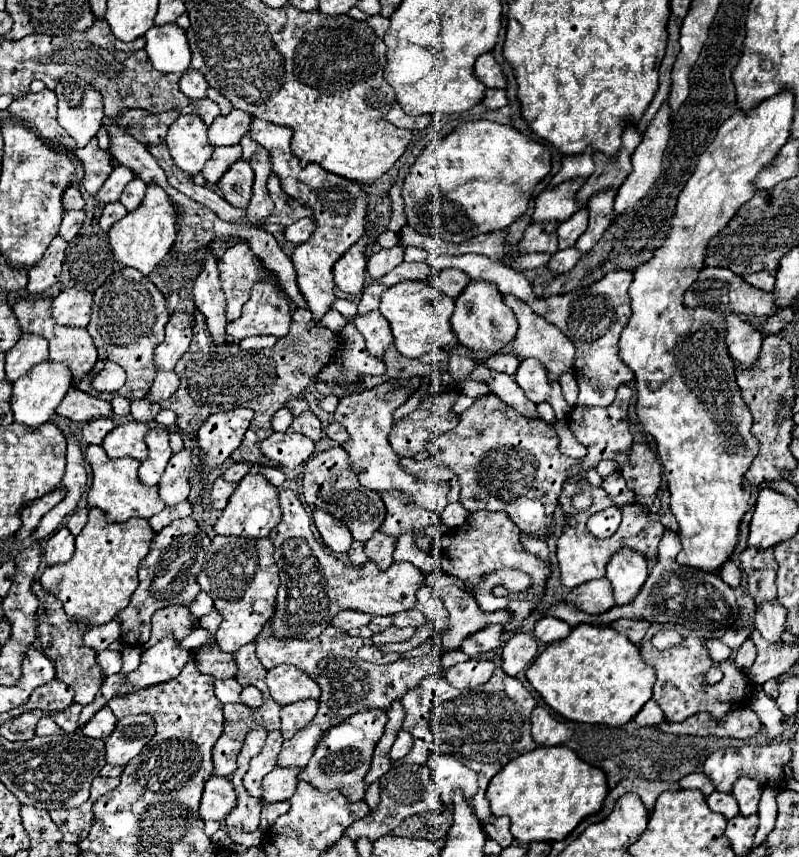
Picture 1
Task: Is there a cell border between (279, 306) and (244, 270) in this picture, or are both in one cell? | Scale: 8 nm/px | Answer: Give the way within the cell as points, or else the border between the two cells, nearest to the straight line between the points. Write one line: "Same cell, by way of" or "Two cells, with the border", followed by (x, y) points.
Two cells, with the border (228, 322), (241, 318), (242, 308), (250, 299), (253, 285), (268, 274)

